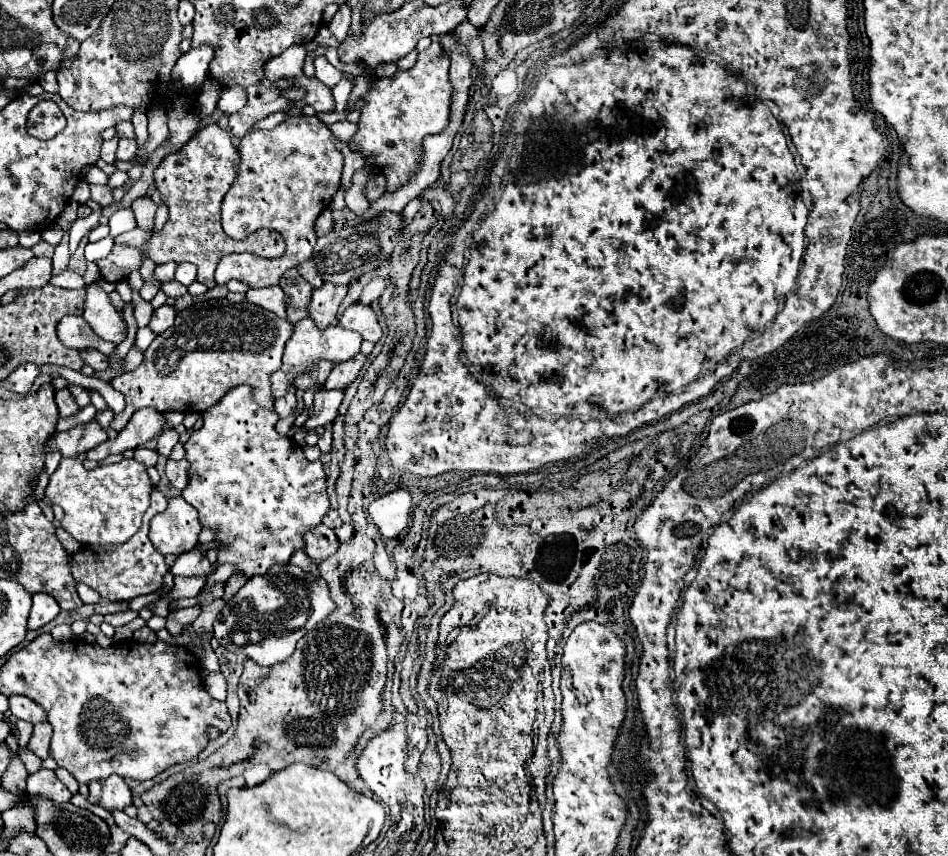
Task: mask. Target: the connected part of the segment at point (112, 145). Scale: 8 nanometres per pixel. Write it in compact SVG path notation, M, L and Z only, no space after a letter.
M113 137L113 139L109 139L109 141L105 141L103 143L103 147L101 147L101 159L105 161L105 163L115 163L115 149L117 149L117 137Z

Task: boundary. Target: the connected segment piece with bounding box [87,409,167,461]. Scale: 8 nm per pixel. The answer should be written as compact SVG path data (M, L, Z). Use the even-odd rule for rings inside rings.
M155 409L135 411L135 415L129 419L127 427L115 439L107 439L105 443L91 449L87 453L87 459L101 461L101 459L105 459L109 455L123 453L127 449L137 449L137 447L145 445L149 439L161 435L165 423L167 423L165 415L155 411Z

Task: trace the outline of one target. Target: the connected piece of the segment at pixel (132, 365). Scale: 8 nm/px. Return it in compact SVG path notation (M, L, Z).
M133 346L125 357L125 371L123 372L136 369L142 363L143 357L143 353Z

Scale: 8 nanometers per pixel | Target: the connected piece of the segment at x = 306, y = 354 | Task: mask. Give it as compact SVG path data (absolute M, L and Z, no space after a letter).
M311 317L297 321L293 325L291 339L285 345L283 367L279 371L275 371L275 375L271 375L273 397L285 395L289 381L293 381L297 375L301 375L305 371L311 371L321 359L327 359L331 363L341 363L341 361L351 359L361 349L361 343L363 343L363 337L359 333L349 331L349 329L343 329L341 325L329 325L327 329L319 329Z

